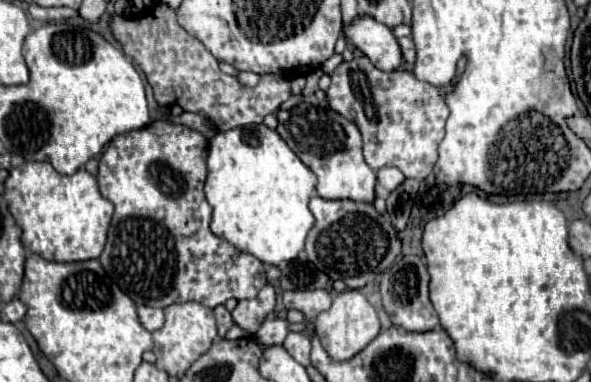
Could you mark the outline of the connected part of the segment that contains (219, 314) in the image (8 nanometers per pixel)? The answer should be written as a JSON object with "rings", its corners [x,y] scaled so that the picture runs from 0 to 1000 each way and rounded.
{"rings":[[[374,798],[374,804],[364,804],[360,809],[360,825],[367,830],[367,851],[371,851],[371,877],[377,882],[384,866],[387,866],[387,856],[394,851],[391,846],[391,819]]]}

